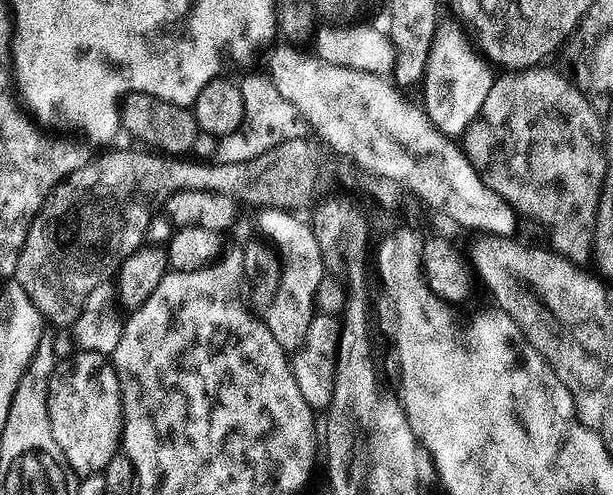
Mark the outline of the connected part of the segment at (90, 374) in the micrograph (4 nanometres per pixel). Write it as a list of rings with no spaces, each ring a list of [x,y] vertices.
[[[78,351],[76,355],[65,373],[54,375],[49,381],[48,410],[51,434],[55,434],[59,450],[63,450],[73,473],[84,478],[104,473],[111,458],[119,454],[125,423],[112,359],[103,352]]]

